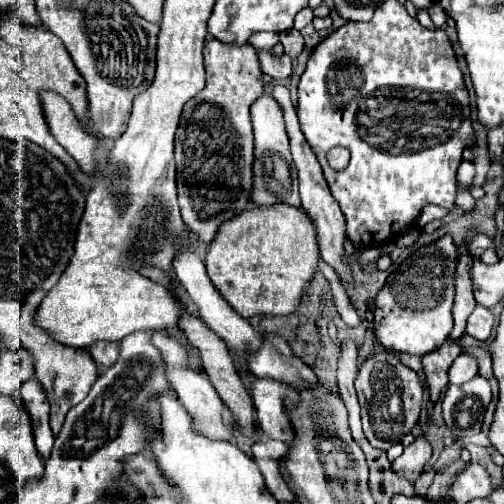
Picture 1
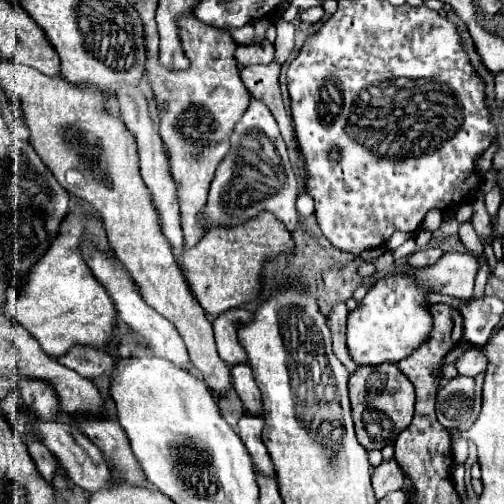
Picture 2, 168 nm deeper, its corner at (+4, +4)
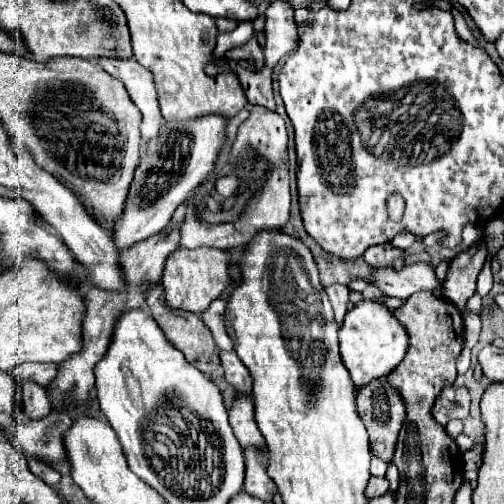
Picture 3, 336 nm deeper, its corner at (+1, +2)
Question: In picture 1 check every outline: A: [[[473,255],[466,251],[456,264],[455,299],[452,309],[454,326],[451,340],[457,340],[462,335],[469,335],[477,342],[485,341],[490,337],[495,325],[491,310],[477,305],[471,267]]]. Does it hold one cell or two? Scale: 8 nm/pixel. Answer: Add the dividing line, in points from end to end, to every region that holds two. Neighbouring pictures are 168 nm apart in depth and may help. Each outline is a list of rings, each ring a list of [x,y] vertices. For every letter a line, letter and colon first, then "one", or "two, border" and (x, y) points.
A: two, border (477, 305), (467, 317), (465, 333)

